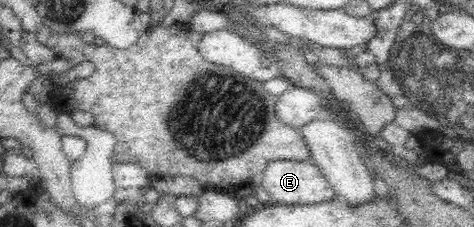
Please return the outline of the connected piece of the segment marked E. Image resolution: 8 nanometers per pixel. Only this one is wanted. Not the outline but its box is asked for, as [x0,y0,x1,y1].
[260,160,337,205]

